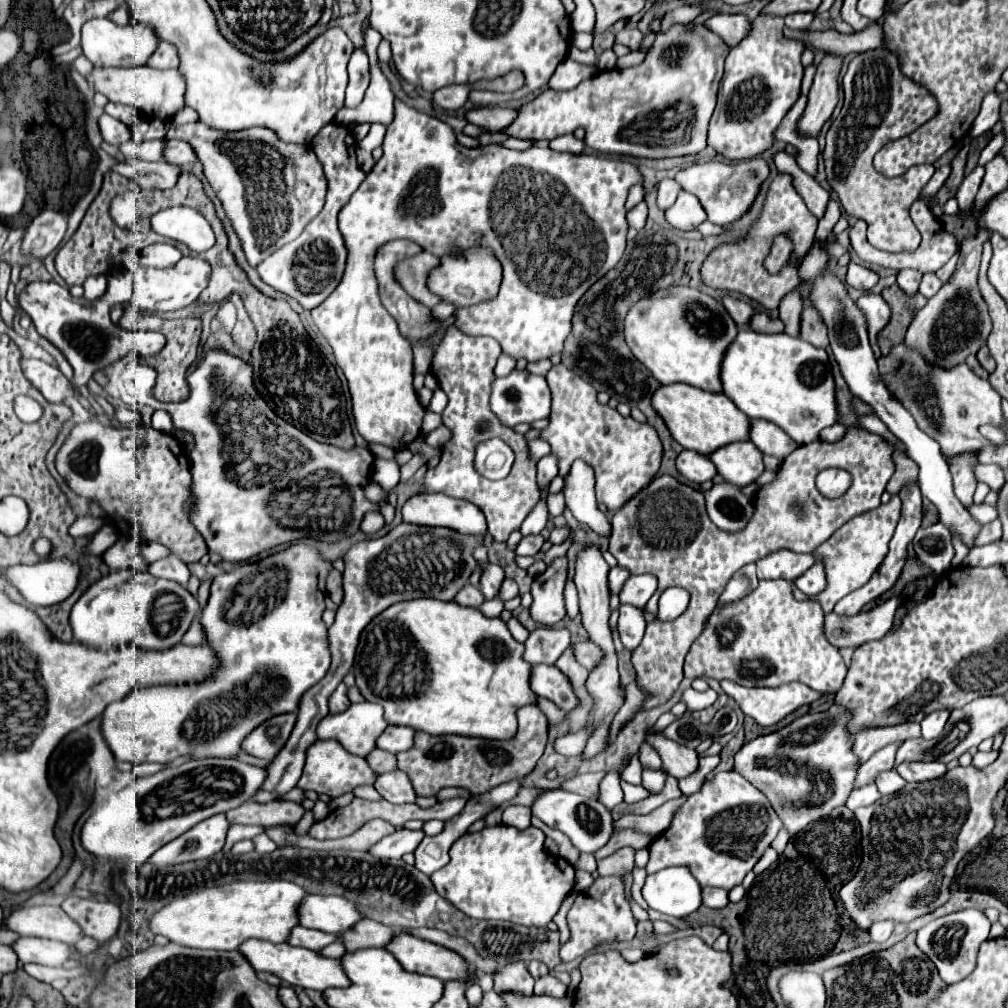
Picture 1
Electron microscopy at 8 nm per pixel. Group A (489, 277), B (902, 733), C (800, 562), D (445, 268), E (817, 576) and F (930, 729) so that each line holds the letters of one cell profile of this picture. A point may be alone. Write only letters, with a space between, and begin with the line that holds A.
A D
B
C
E
F

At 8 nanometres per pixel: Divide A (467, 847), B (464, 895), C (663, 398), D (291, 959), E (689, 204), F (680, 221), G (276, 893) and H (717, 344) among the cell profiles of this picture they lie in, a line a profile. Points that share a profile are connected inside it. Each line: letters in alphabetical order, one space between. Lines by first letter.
A B
C
D
E F
G
H

